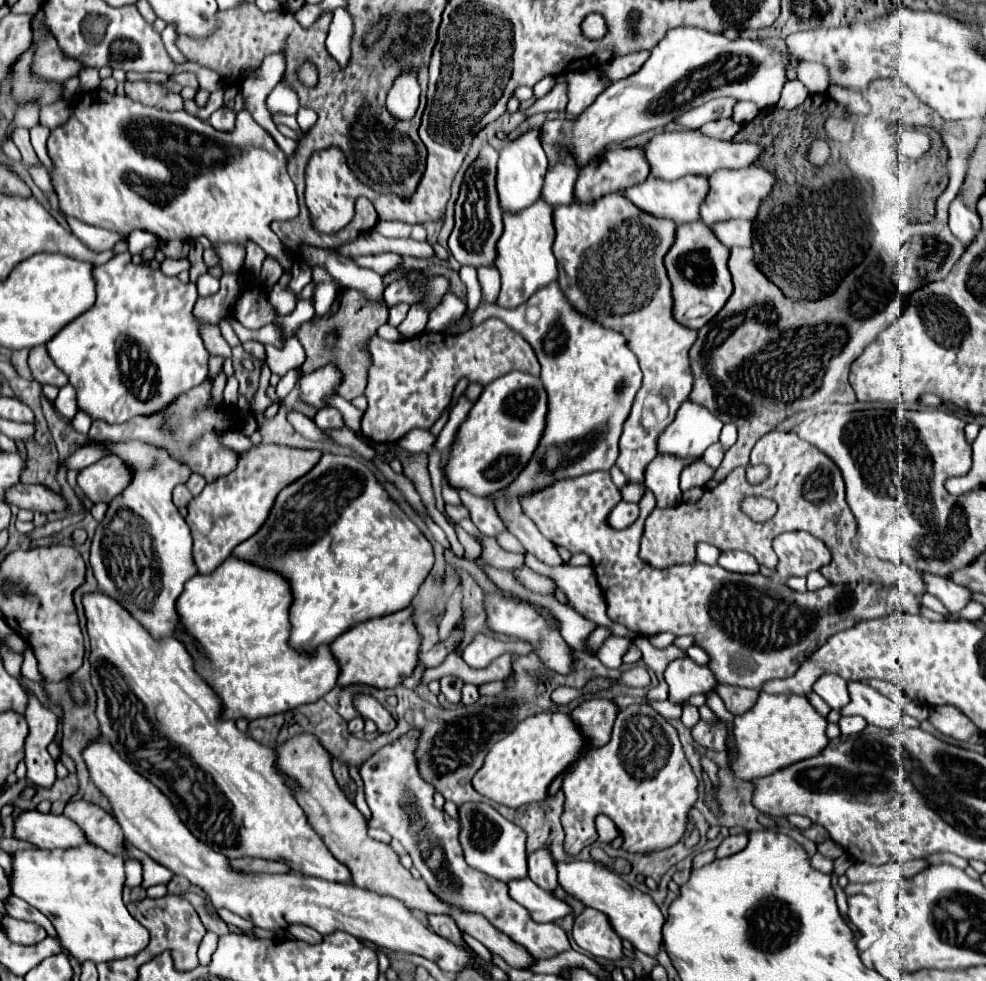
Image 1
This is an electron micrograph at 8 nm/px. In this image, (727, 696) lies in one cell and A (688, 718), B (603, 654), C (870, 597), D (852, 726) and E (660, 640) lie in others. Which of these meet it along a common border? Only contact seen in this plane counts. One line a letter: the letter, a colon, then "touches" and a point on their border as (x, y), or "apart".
A: apart
B: apart
C: touches (739, 686)
D: apart
E: apart

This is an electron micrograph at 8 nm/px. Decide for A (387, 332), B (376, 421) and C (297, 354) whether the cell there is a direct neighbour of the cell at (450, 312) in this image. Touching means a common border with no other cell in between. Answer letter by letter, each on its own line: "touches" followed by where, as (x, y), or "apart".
A: apart
B: touches (435, 332)
C: apart

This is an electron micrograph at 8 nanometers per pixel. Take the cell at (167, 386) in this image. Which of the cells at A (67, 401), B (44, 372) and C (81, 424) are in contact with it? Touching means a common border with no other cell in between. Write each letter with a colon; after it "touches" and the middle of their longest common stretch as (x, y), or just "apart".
A: touches (76, 395)
B: touches (56, 364)
C: touches (86, 414)

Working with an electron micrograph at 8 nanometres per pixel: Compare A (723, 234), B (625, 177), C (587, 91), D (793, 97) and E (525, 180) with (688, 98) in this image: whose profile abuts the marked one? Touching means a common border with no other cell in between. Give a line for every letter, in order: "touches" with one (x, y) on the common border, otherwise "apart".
A: apart
B: touches (600, 154)
C: touches (615, 82)
D: touches (780, 92)
E: touches (544, 147)

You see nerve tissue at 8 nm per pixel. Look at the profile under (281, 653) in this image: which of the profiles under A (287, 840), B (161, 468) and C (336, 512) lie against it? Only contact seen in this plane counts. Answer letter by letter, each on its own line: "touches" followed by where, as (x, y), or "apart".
A: touches (211, 688)
B: touches (179, 615)
C: touches (291, 603)

